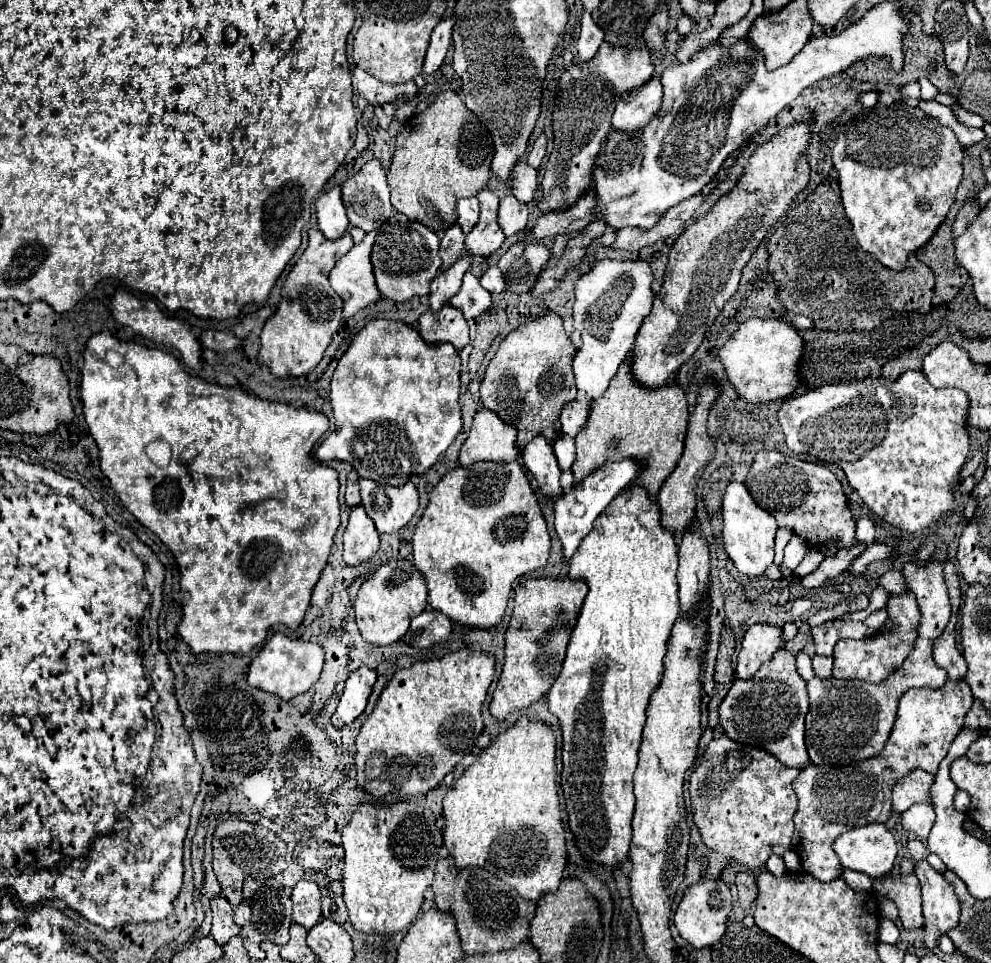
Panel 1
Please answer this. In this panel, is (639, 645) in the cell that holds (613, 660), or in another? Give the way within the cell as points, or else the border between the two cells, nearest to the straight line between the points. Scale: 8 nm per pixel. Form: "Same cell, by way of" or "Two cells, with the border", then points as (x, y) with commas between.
Same cell, by way of (638, 646)

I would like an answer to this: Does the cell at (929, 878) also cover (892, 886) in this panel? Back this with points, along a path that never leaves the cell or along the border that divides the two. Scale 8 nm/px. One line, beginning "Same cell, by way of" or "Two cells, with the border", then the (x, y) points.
Two cells, with the border (914, 874), (916, 874), (916, 877), (919, 879), (919, 884), (921, 885), (922, 908), (923, 916), (925, 917), (925, 924), (923, 927)

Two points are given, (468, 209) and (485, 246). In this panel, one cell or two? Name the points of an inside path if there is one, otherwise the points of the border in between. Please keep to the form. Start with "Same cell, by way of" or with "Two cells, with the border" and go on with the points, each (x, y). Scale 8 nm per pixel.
Two cells, with the border (465, 234), (468, 234), (470, 231), (472, 231), (472, 229), (476, 226), (476, 223), (478, 223), (479, 221), (480, 204), (476, 196)

